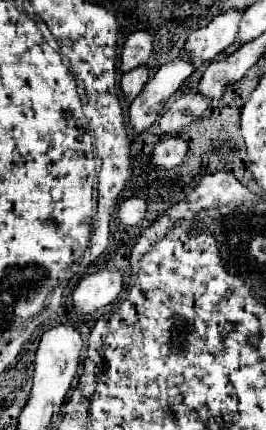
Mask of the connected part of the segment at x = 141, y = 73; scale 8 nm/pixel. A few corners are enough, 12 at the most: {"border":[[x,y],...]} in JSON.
{"border":[[147,65],[123,73],[121,91],[127,103],[149,81]]}

